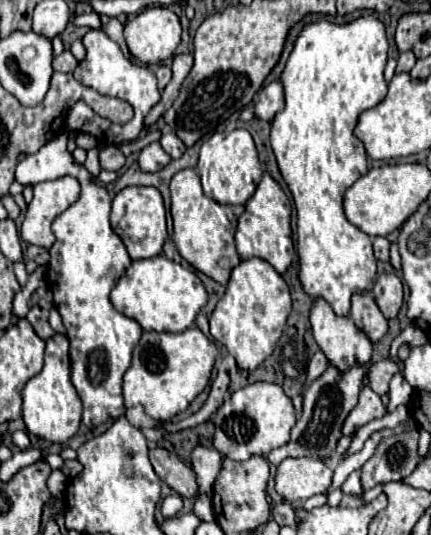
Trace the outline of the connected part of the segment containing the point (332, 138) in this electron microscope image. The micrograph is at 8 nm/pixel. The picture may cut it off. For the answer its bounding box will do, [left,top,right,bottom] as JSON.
[272,17,388,315]

